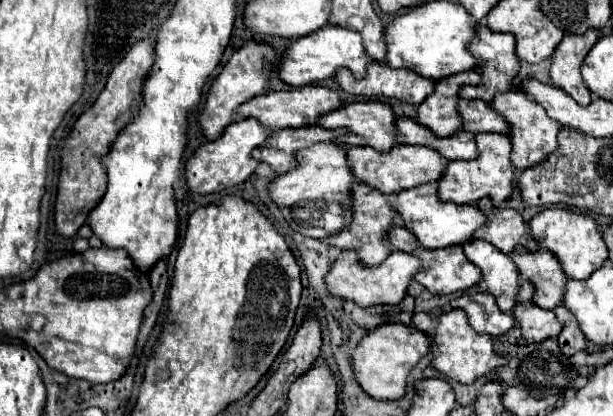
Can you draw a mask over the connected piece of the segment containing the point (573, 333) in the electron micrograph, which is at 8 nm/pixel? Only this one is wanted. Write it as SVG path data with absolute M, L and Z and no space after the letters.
M557 306L553 310L559 318L559 322L563 324L563 330L561 334L557 336L557 342L561 346L561 352L565 356L573 356L575 352L581 352L581 350L587 350L587 340L583 338L583 332L579 330L579 322L575 316L571 316L567 310L567 306Z

